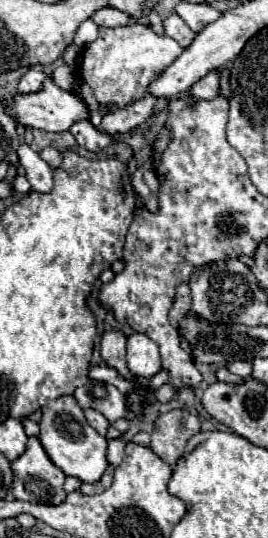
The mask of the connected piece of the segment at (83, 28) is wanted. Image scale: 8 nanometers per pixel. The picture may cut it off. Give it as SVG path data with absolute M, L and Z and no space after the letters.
M88 19L88 21L84 21L82 25L80 25L80 29L76 31L76 37L74 37L74 45L78 45L78 47L86 47L90 41L94 41L98 37L98 27L94 25L94 21L92 19Z

